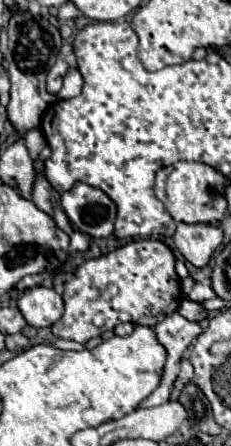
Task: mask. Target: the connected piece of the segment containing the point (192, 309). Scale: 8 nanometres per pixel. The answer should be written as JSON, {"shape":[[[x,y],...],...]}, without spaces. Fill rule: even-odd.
{"shape":[[[184,299],[184,301],[180,303],[178,313],[180,313],[182,317],[186,317],[188,321],[202,321],[202,319],[208,317],[208,313],[202,309],[200,303],[194,303],[194,301],[188,301],[188,299]]]}

